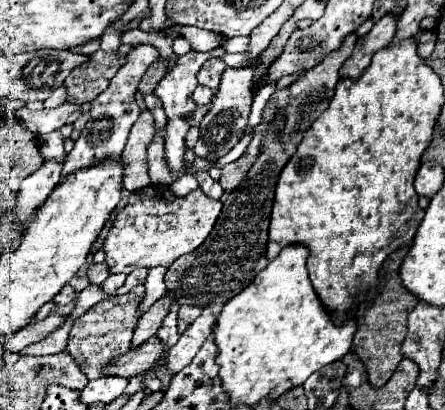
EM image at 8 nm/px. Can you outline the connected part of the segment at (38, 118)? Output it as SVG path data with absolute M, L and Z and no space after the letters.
M62 104L58 108L52 108L52 110L38 110L38 112L30 112L28 108L22 108L16 112L16 116L20 118L22 126L38 136L44 136L48 132L54 132L58 130L60 126L64 126L68 122L68 118L78 112L80 106L76 104Z

